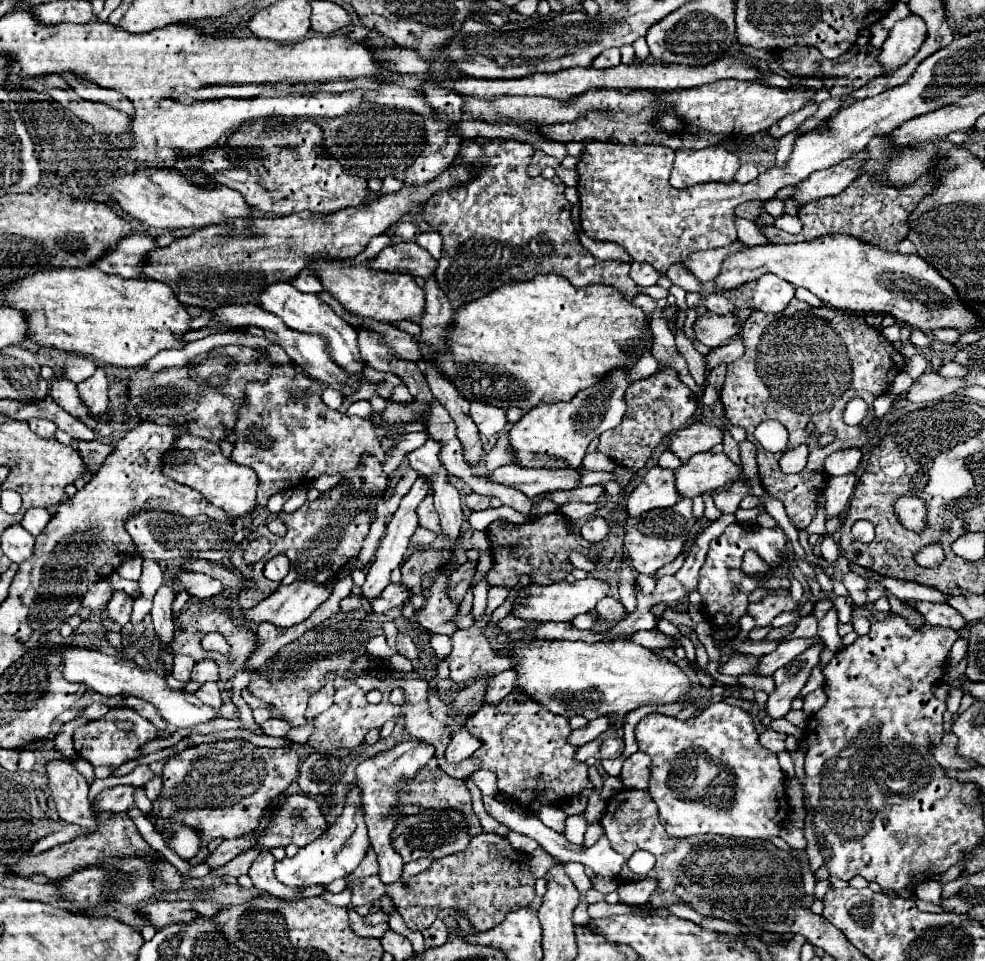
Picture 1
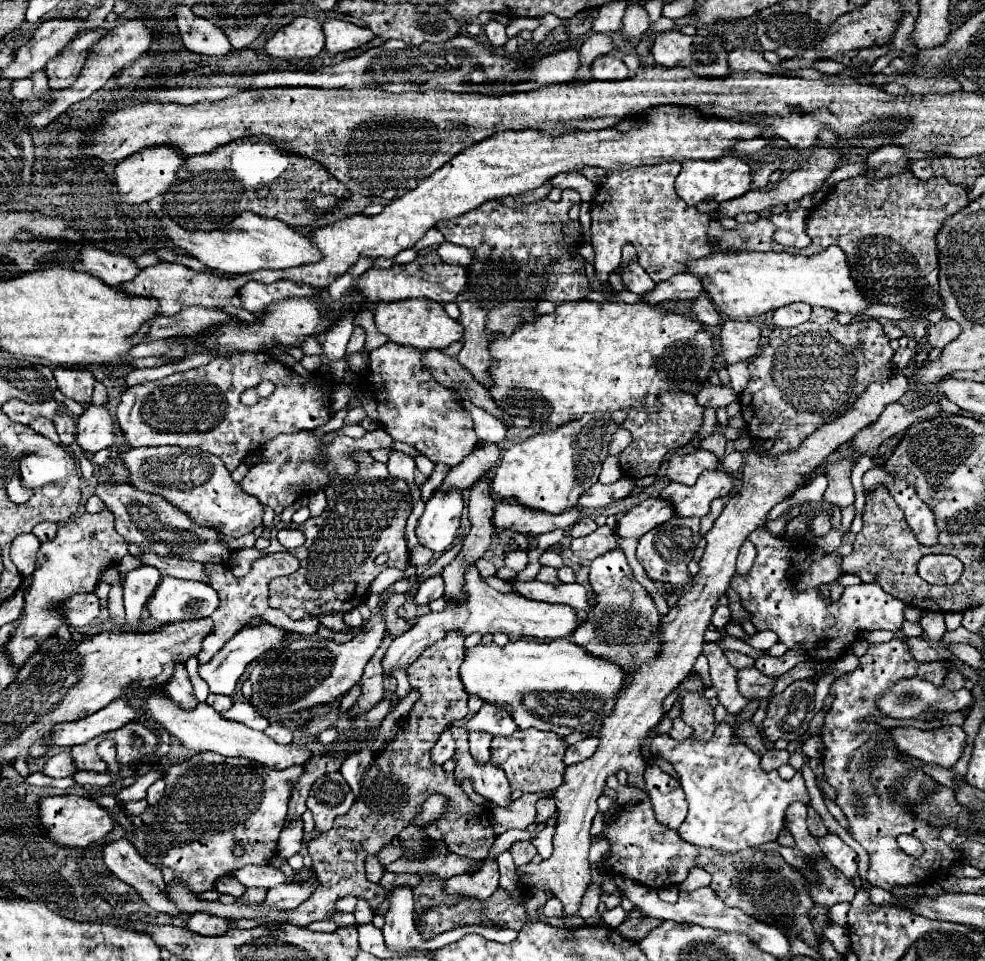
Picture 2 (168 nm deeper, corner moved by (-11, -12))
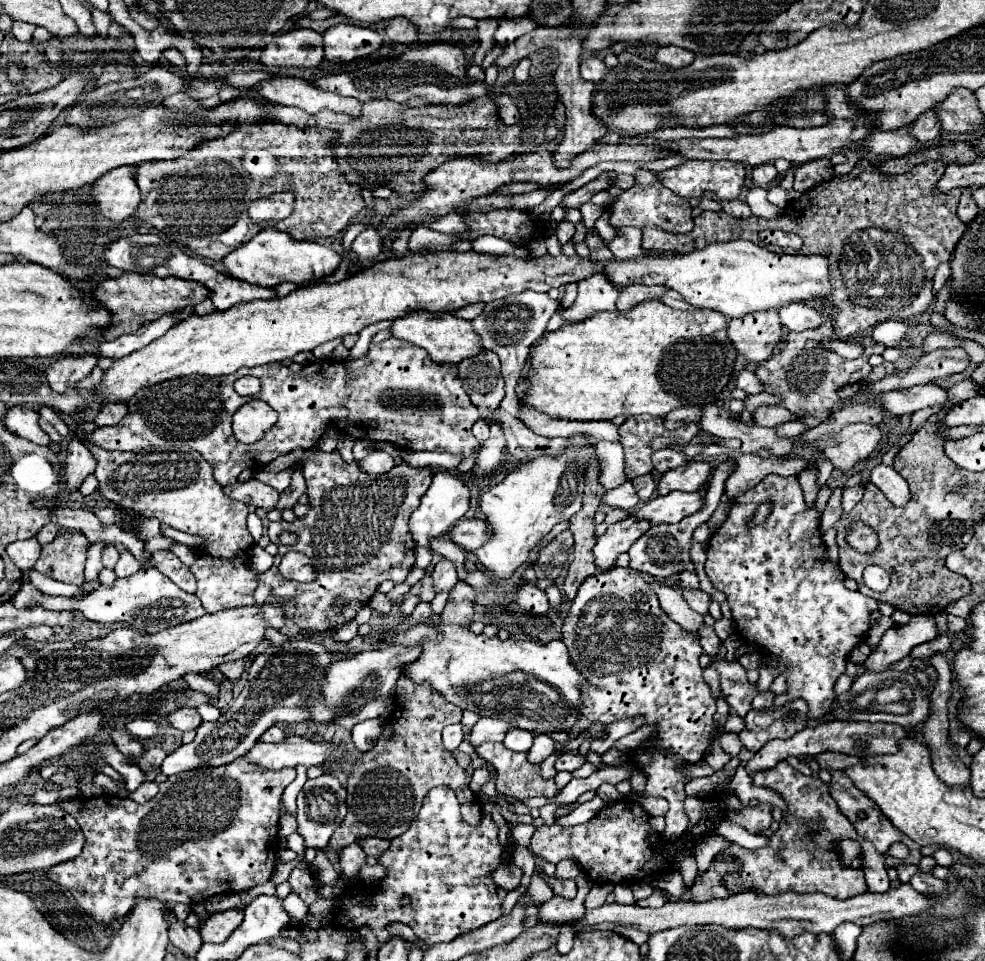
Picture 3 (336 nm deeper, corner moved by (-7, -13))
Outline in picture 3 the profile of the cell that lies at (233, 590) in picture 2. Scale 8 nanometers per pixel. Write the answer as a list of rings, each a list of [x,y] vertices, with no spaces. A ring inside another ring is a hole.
[[[90,444],[98,466],[98,488],[106,500],[118,504],[124,510],[132,510],[144,516],[156,516],[162,524],[176,530],[202,536],[208,546],[200,552],[198,560],[190,566],[196,576],[200,598],[206,612],[228,610],[236,606],[252,606],[256,578],[248,568],[248,550],[254,540],[246,528],[248,506],[228,496],[212,476],[212,466],[192,448],[174,448],[162,452],[110,452]]]

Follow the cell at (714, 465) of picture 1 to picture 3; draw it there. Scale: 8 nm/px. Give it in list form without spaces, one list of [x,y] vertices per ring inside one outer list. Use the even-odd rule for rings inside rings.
[[[698,488],[696,492],[670,492],[666,496],[658,494],[636,512],[636,518],[650,520],[652,524],[676,524],[702,508],[704,494],[706,488]]]

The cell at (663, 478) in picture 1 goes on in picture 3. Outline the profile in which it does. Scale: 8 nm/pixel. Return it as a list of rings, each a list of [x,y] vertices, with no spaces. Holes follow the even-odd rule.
[[[630,514],[628,518],[608,526],[608,530],[598,536],[596,546],[594,546],[594,558],[596,564],[600,568],[612,568],[616,562],[616,556],[620,552],[628,552],[630,546],[650,528],[652,524],[648,524],[646,520],[636,520],[634,514]]]

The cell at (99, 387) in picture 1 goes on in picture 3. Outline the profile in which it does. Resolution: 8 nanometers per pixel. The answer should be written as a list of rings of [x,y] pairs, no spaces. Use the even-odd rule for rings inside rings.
[[[72,436],[70,442],[68,442],[68,450],[66,450],[66,460],[64,462],[66,462],[64,476],[66,476],[68,490],[78,490],[82,480],[96,470],[94,454],[76,436]]]

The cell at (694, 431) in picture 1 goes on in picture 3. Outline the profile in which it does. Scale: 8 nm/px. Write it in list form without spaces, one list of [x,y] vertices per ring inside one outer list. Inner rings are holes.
[[[690,460],[686,466],[672,468],[660,476],[658,482],[658,494],[668,494],[672,490],[684,490],[684,492],[694,492],[700,488],[704,482],[712,478],[714,470],[708,462],[704,460]]]

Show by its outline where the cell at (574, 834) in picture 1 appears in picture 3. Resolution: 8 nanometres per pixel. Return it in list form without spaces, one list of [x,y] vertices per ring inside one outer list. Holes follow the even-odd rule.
[[[554,895],[548,904],[540,906],[540,922],[542,924],[568,924],[574,920],[582,920],[586,916],[584,900],[576,896],[574,900],[566,900]]]

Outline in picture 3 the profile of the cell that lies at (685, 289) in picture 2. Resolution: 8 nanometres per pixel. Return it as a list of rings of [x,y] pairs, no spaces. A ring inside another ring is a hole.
[[[632,284],[628,288],[620,290],[620,296],[616,300],[618,310],[628,310],[644,300],[658,300],[668,292],[664,286],[644,286],[644,284]]]

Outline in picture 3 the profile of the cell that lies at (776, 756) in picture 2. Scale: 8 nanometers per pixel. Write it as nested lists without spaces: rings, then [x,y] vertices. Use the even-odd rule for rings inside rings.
[[[782,760],[780,764],[776,764],[776,768],[768,768],[764,772],[756,772],[754,774],[754,784],[758,786],[768,786],[774,788],[782,794],[782,798],[788,804],[788,810],[784,814],[784,820],[780,822],[778,832],[774,832],[774,836],[770,838],[770,846],[768,848],[760,848],[760,850],[746,850],[740,848],[738,844],[734,844],[730,850],[724,850],[720,856],[728,858],[734,856],[742,862],[742,872],[738,874],[730,874],[726,876],[726,886],[738,894],[744,890],[760,890],[764,894],[780,894],[780,892],[800,892],[800,894],[810,894],[810,892],[822,892],[828,894],[832,898],[852,898],[858,896],[866,890],[866,880],[864,880],[864,872],[858,868],[846,868],[838,854],[836,854],[836,844],[842,838],[858,838],[856,828],[852,826],[852,822],[840,814],[834,798],[830,796],[829,787],[816,775],[804,775],[798,772],[796,768],[792,768],[786,760]]]

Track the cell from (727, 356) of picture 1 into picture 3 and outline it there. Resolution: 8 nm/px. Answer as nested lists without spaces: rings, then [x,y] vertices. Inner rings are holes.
[[[678,408],[676,412],[670,412],[666,416],[666,428],[668,430],[674,430],[678,424],[684,424],[684,422],[698,422],[702,416],[702,408]]]

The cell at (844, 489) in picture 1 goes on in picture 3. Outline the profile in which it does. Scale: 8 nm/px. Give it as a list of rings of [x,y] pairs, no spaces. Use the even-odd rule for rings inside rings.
[[[884,464],[874,466],[870,474],[870,482],[876,484],[892,504],[896,506],[908,504],[910,500],[908,482],[892,466],[884,466]]]

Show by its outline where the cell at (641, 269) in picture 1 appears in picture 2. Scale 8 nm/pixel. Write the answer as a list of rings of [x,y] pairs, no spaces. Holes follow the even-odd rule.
[[[632,259],[628,265],[620,267],[618,273],[620,273],[620,277],[622,277],[624,287],[626,287],[628,291],[632,291],[632,293],[640,293],[640,295],[642,295],[642,293],[652,291],[652,287],[656,285],[656,283],[648,277],[648,273],[642,269],[642,265],[638,263],[638,259]]]

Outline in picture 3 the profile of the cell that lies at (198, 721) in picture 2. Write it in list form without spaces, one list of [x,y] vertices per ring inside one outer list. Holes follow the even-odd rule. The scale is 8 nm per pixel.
[[[288,736],[280,744],[266,744],[256,742],[248,754],[244,754],[246,760],[252,760],[252,764],[268,770],[282,770],[282,768],[294,768],[294,766],[320,766],[322,762],[334,762],[342,760],[344,750],[332,748],[328,744],[316,744],[310,740],[304,740],[300,736]]]

